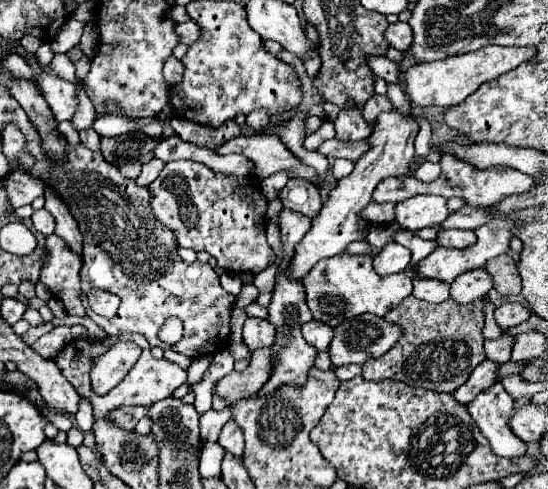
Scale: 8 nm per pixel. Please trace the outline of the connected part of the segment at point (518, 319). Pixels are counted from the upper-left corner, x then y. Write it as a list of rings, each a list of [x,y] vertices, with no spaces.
[[[504,303],[496,309],[496,323],[500,329],[510,329],[510,327],[516,327],[520,323],[524,323],[528,317],[530,317],[530,311],[520,305],[520,303]]]

